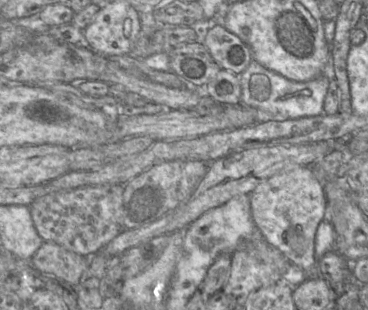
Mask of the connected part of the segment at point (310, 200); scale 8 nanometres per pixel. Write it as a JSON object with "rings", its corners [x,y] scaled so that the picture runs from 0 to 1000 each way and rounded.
{"rings":[[[788,539],[709,587],[677,629],[690,726],[717,771],[753,800],[793,852],[823,871],[837,900],[872,894],[856,839],[856,761],[864,726],[889,697],[889,642],[880,594],[856,568],[845,539]]]}

